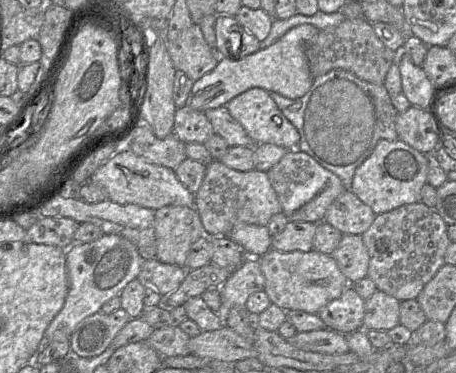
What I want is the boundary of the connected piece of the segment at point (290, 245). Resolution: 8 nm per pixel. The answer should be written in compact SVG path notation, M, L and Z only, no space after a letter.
M288 221L284 230L271 239L271 246L281 252L309 252L313 249L316 223Z

